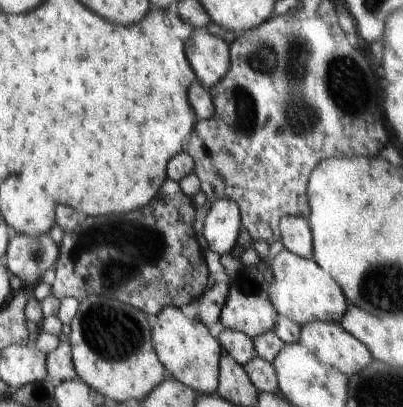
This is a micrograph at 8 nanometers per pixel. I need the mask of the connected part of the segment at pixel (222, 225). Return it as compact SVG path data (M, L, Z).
M234 200L213 201L204 218L203 237L217 254L229 254L237 244L241 230L240 208Z

